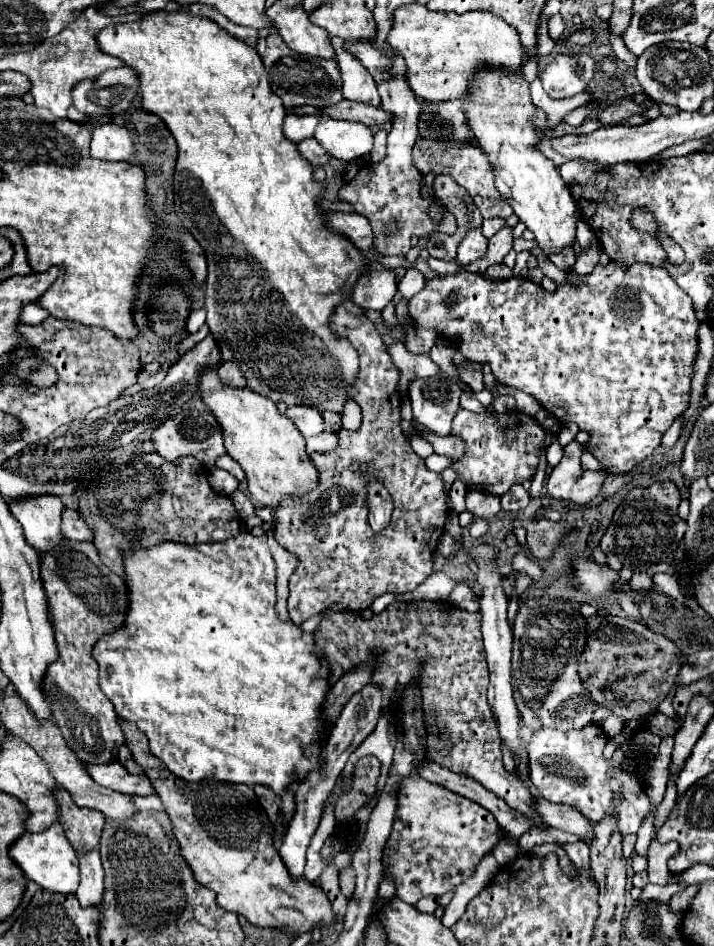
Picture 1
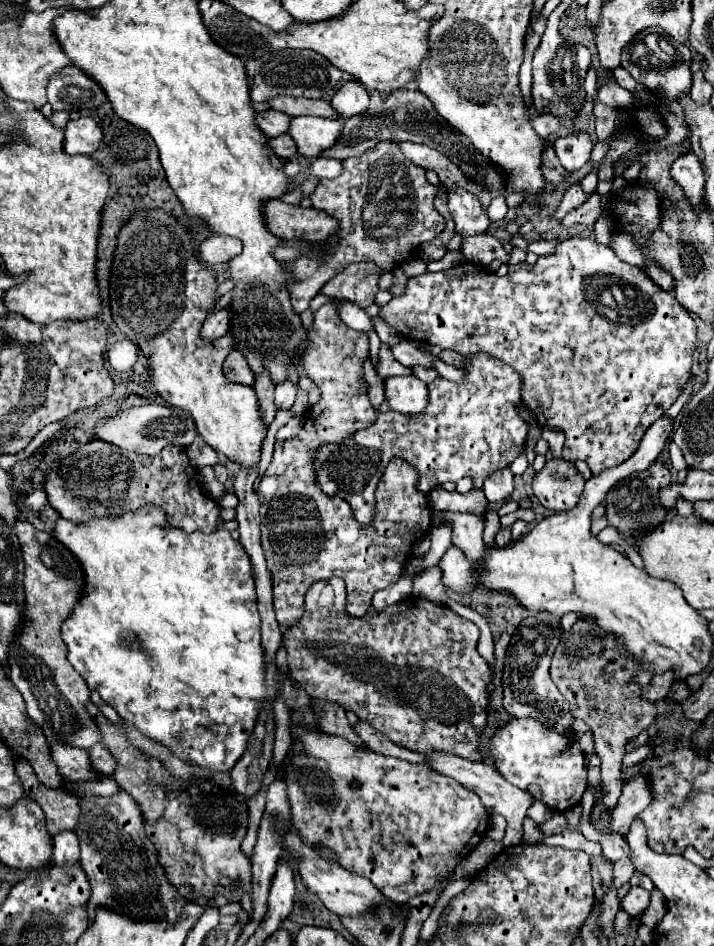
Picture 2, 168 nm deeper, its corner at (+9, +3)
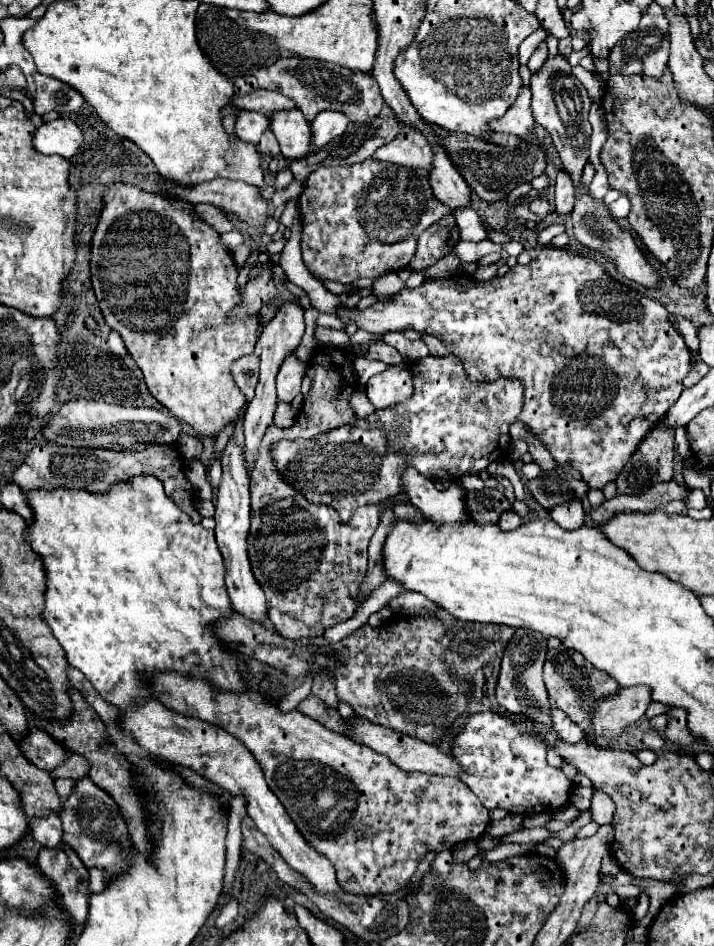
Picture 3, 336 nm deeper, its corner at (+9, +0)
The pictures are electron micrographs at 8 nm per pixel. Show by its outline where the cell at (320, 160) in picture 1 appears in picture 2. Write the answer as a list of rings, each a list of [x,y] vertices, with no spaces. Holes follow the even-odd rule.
[[[280,134],[276,138],[270,138],[270,146],[276,156],[280,158],[292,158],[296,156],[296,144],[288,134]]]

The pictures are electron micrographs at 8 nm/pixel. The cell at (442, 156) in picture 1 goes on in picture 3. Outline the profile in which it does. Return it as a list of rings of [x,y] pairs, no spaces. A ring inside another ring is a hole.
[[[414,129],[400,133],[396,139],[380,147],[372,157],[412,169],[424,169],[428,173],[434,169],[432,145],[428,143],[428,139],[424,139],[424,135],[420,135],[420,131]]]

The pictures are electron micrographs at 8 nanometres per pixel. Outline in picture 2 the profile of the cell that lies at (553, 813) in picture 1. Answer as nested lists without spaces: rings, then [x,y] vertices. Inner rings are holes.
[[[432,752],[432,754],[424,754],[424,758],[428,760],[428,766],[434,768],[434,772],[440,772],[448,778],[454,778],[456,782],[464,784],[466,788],[470,788],[472,792],[476,792],[482,800],[482,804],[496,814],[502,814],[508,820],[508,828],[506,828],[506,836],[504,836],[504,846],[516,846],[518,838],[522,838],[522,820],[528,812],[528,808],[532,806],[532,796],[512,784],[508,784],[508,780],[504,780],[504,776],[500,776],[500,772],[496,772],[496,768],[492,764],[486,762],[474,762],[474,760],[462,760],[460,756],[452,756],[446,752]]]

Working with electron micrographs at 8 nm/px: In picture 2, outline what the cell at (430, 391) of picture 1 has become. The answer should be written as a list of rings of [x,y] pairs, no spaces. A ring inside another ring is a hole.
[[[392,376],[384,380],[384,398],[400,414],[422,414],[428,404],[428,388],[416,376]]]

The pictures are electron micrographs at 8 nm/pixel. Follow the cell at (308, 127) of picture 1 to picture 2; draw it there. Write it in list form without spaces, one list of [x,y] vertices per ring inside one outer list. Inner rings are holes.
[[[264,110],[264,112],[256,114],[256,124],[268,138],[284,134],[288,130],[290,120],[292,120],[290,116],[282,114],[282,112],[276,112],[276,110]]]

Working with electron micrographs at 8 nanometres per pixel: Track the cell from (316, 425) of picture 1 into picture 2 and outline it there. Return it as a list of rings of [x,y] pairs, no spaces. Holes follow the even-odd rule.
[[[284,380],[284,382],[276,384],[276,392],[274,392],[276,408],[278,410],[288,410],[294,404],[296,390],[298,390],[298,386],[294,382],[290,382],[290,380]]]

